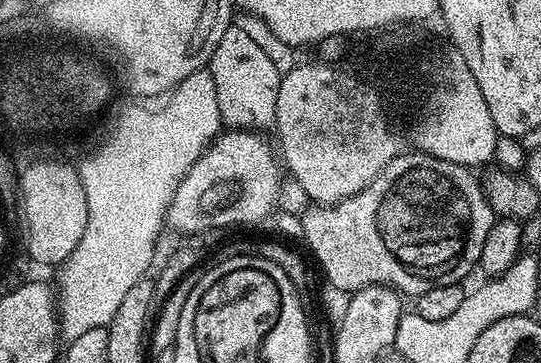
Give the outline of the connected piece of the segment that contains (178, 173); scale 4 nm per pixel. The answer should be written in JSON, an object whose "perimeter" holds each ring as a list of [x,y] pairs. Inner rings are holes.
{"perimeter":[[[209,69],[192,72],[192,76],[174,87],[168,101],[170,103],[163,110],[126,110],[110,130],[110,146],[103,143],[98,149],[87,153],[81,159],[82,166],[77,167],[86,198],[90,202],[90,211],[88,228],[84,228],[80,244],[76,244],[72,256],[68,256],[68,260],[57,271],[56,301],[60,334],[67,343],[76,340],[76,336],[84,336],[84,332],[89,332],[92,328],[109,327],[112,316],[116,316],[116,308],[120,308],[124,296],[131,291],[132,284],[147,277],[146,269],[154,258],[158,233],[166,226],[166,213],[180,180],[184,180],[192,164],[196,164],[198,157],[223,129],[216,85]]]}

